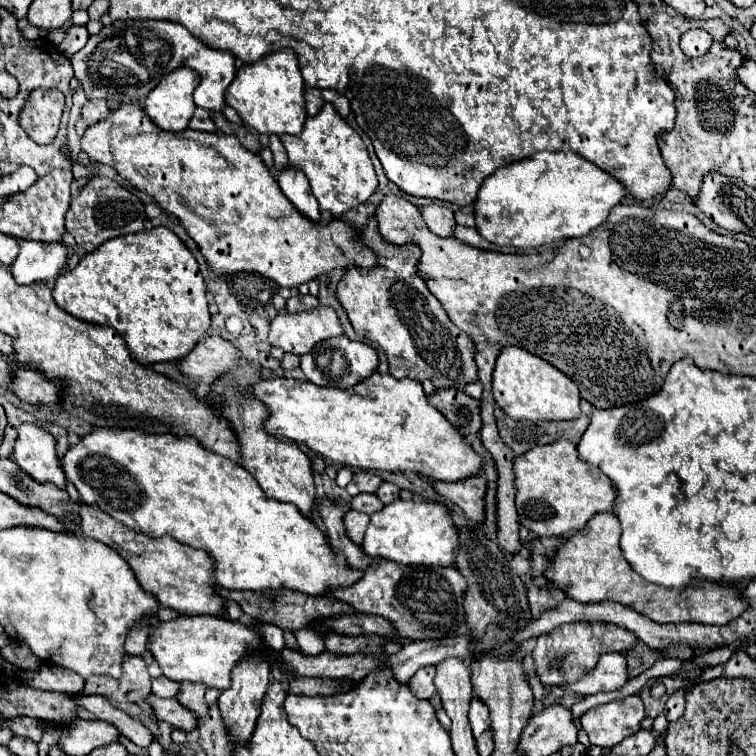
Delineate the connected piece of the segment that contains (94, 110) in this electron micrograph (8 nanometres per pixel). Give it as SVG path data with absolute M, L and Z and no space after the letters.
M103 99L87 101L87 103L83 105L83 109L81 109L81 117L79 117L79 121L75 123L75 131L77 131L77 135L81 137L89 125L97 123L99 119L109 117L109 113L111 113L111 109L109 109L109 105L107 105Z

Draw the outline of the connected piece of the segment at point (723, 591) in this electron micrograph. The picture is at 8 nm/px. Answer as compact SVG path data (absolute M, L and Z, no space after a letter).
M597 513L585 529L569 537L551 561L551 569L545 571L545 577L551 579L551 585L563 589L567 597L573 597L581 603L597 603L611 599L633 607L637 613L649 617L655 623L705 623L705 625L725 625L737 615L741 615L749 601L743 597L743 589L735 585L721 585L705 579L691 579L687 587L667 589L655 583L645 581L641 575L631 571L631 565L625 561L621 547L621 525L613 513Z

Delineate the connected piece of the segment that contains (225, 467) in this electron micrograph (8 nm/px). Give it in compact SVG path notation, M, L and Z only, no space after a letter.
M95 429L89 435L85 435L75 447L69 447L69 451L63 457L63 471L67 475L67 479L77 487L81 501L89 503L89 505L99 505L105 513L109 513L113 519L125 523L129 529L145 533L149 537L163 537L169 535L185 545L203 549L209 553L209 557L215 563L213 575L215 575L215 583L224 589L230 591L266 591L269 589L293 589L293 591L301 591L307 595L325 595L329 589L341 589L341 587L349 587L351 583L357 583L357 579L361 579L361 571L359 569L351 569L345 563L343 553L335 553L329 547L329 541L325 537L325 533L315 525L315 521L311 517L305 517L297 507L289 505L289 503L281 503L277 499L271 499L265 495L265 491L259 487L259 483L237 463L233 463L231 459L225 459L213 451L205 451L205 447L201 447L193 437L175 437L175 435L149 435L137 429Z

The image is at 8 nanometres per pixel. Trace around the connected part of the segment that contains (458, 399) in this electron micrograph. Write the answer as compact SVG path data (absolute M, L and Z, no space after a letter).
M437 389L429 403L439 409L455 427L463 431L465 437L471 437L479 433L481 429L481 417L479 417L479 401L469 397L461 389Z

